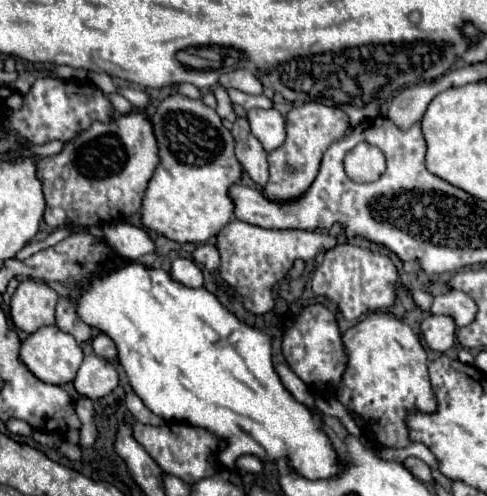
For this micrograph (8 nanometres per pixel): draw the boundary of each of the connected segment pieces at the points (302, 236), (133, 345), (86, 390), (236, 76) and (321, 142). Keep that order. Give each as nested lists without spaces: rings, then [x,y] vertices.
[[[230,220],[216,234],[216,248],[220,252],[220,276],[228,286],[232,286],[242,298],[250,312],[266,314],[272,310],[272,286],[288,276],[296,260],[314,260],[320,252],[328,252],[338,244],[336,236],[328,232],[310,230],[266,230],[260,226],[244,224],[240,220]]]
[[[128,262],[126,266],[120,266],[116,272],[108,274],[104,278],[94,278],[86,286],[82,286],[80,290],[82,290],[82,296],[76,300],[80,318],[88,320],[88,324],[92,324],[92,328],[102,330],[104,334],[108,334],[116,342],[116,348],[118,348],[118,354],[120,354],[118,360],[120,360],[124,372],[128,374],[130,386],[140,396],[140,400],[144,400],[144,404],[156,416],[160,416],[166,422],[190,422],[190,424],[196,424],[200,428],[208,428],[218,438],[224,438],[228,442],[228,448],[218,454],[218,462],[220,462],[222,468],[230,470],[230,468],[234,468],[234,462],[236,462],[238,456],[252,454],[252,456],[258,456],[264,462],[274,462],[274,460],[286,456],[288,466],[296,468],[296,472],[304,472],[304,476],[308,476],[310,480],[318,480],[320,476],[332,476],[332,472],[336,472],[336,452],[334,452],[328,436],[320,432],[320,424],[322,424],[320,416],[314,416],[304,404],[300,404],[292,398],[292,394],[282,386],[282,382],[280,382],[280,378],[278,378],[278,374],[272,366],[272,360],[270,360],[270,356],[272,356],[272,336],[264,330],[256,330],[256,328],[250,328],[250,326],[242,324],[234,314],[230,314],[218,302],[218,298],[212,292],[208,292],[206,288],[190,290],[190,288],[178,284],[178,282],[172,282],[170,274],[166,274],[164,270],[152,270],[152,268],[146,268],[142,264],[134,264],[134,262]]]
[[[96,354],[84,356],[84,362],[80,364],[78,374],[74,378],[74,390],[80,396],[98,400],[108,396],[116,386],[118,386],[118,372],[108,360]]]
[[[246,68],[222,74],[220,76],[220,86],[224,86],[224,88],[238,88],[238,90],[242,90],[246,94],[262,94],[260,78],[254,72],[246,70]]]
[[[306,102],[294,110],[288,112],[286,116],[286,142],[278,148],[272,150],[270,156],[270,180],[262,188],[262,194],[272,200],[272,202],[288,202],[304,196],[304,192],[310,188],[314,182],[316,174],[320,168],[322,154],[326,148],[342,138],[348,130],[348,116],[340,108],[330,108],[318,102]]]

